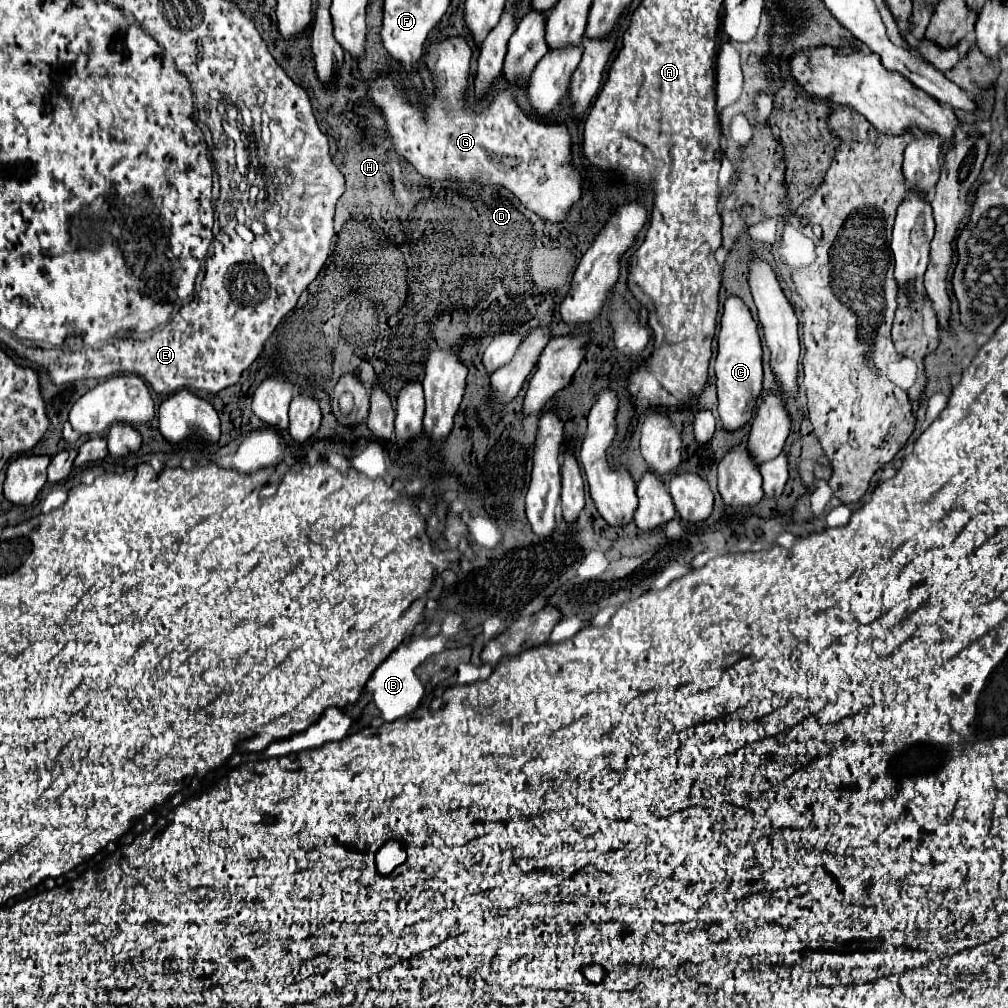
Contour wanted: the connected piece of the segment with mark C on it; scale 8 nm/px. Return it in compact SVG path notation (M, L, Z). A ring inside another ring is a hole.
M730 295L724 303L724 313L718 331L718 357L716 357L716 387L718 387L718 413L724 429L736 431L750 417L762 391L762 345L758 325L752 319L746 303Z

